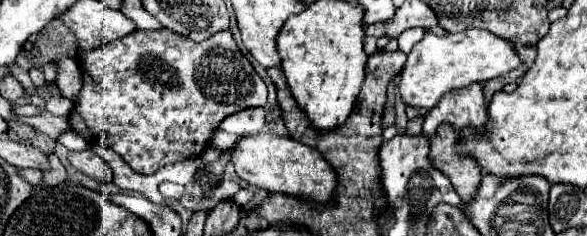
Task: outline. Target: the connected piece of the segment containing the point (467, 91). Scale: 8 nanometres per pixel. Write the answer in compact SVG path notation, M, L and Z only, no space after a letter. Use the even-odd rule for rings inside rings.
M482 84L466 86L464 90L452 90L452 94L446 94L440 104L428 112L424 120L424 136L432 138L442 122L450 122L456 134L462 134L466 128L482 132L488 122Z

